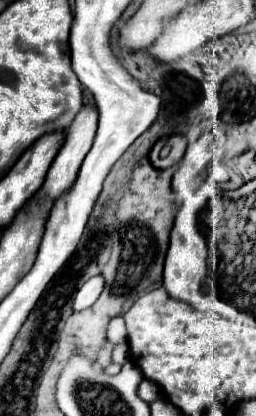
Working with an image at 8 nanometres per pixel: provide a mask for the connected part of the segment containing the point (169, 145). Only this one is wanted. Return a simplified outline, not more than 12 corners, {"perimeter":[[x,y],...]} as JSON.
{"perimeter":[[183,135],[159,139],[149,161],[157,169],[175,165],[187,149]]}

